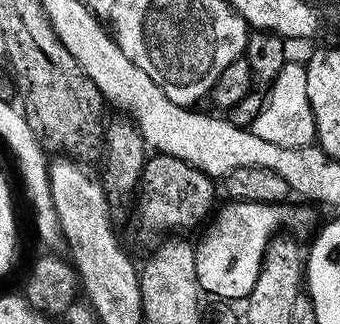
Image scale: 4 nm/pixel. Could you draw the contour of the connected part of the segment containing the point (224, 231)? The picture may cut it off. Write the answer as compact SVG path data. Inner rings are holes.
M230 199L228 203L216 209L215 215L208 221L209 229L202 234L201 241L196 241L197 287L202 293L210 292L221 300L244 301L255 286L255 278L259 278L261 260L270 240L278 235L277 227L286 224L287 227L294 228L289 229L294 233L312 233L315 223L313 224L313 212L309 208L281 208L285 206L280 203L261 204L234 199Z

